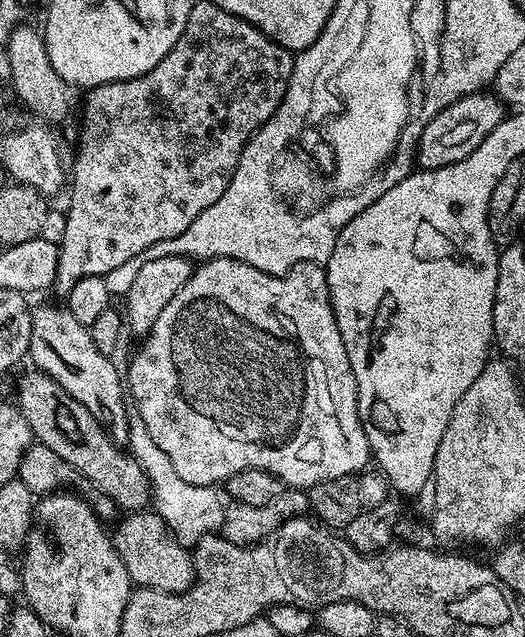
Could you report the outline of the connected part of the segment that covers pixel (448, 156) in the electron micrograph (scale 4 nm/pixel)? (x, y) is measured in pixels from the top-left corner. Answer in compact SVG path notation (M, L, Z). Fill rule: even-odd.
M489 91L472 93L451 103L451 107L439 111L439 115L423 127L417 148L417 165L421 169L438 169L459 163L459 159L467 159L467 155L471 155L471 151L475 151L475 147L479 147L479 143L483 143L483 139L487 139L487 135L491 135L506 116L506 106Z

